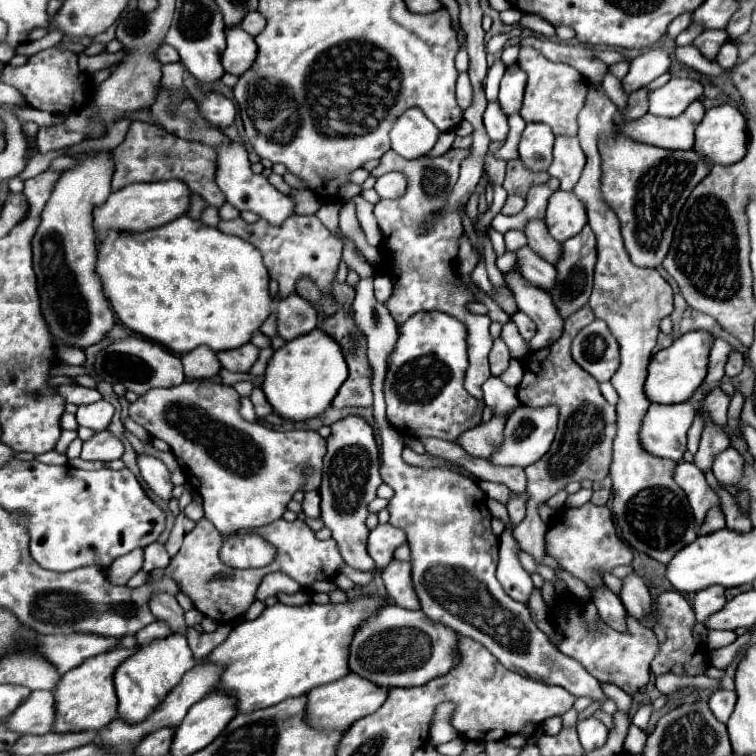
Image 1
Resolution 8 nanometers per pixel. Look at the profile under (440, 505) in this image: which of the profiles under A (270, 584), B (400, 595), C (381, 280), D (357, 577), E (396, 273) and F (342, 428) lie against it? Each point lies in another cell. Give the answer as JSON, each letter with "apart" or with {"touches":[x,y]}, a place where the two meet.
{"A":"apart","B":{"touches":[413,586]},"C":{"touches":[374,294]},"D":"apart","E":{"touches":[391,314]},"F":{"touches":[380,465]}}

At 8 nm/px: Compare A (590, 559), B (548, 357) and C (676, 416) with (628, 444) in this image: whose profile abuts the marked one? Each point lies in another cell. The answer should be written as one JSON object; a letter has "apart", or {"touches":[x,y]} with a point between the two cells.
{"A":{"touches":[619,531]},"B":{"touches":[613,441]},"C":{"touches":[640,442]}}

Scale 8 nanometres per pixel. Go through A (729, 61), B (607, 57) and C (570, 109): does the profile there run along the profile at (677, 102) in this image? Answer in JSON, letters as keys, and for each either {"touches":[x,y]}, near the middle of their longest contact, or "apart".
{"A":"apart","B":"apart","C":"apart"}

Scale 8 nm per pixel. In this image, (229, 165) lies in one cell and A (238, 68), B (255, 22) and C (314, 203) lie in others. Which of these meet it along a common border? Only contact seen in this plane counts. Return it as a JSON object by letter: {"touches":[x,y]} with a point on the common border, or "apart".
{"A":"apart","B":"apart","C":{"touches":[293,203]}}

